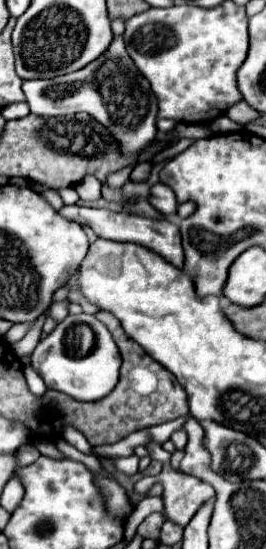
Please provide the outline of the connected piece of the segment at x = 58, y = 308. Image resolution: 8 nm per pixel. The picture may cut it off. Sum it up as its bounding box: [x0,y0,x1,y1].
[50,301,69,323]

